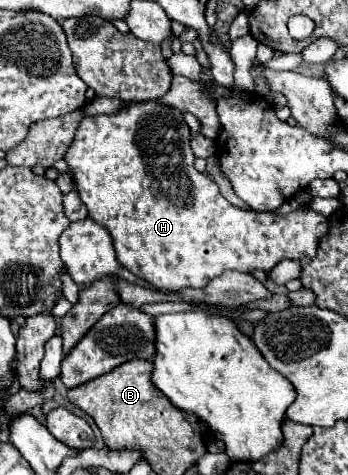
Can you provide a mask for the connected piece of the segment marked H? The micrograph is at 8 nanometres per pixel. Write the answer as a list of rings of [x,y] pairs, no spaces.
[[[159,101],[129,103],[111,115],[85,117],[75,131],[65,161],[77,193],[81,191],[79,197],[89,217],[109,231],[119,263],[159,289],[179,291],[185,287],[205,287],[227,269],[237,269],[241,273],[261,269],[269,273],[283,259],[313,259],[317,257],[319,241],[329,233],[329,219],[309,207],[283,215],[231,205],[219,193],[215,181],[193,167],[191,131],[183,123],[183,113]]]

